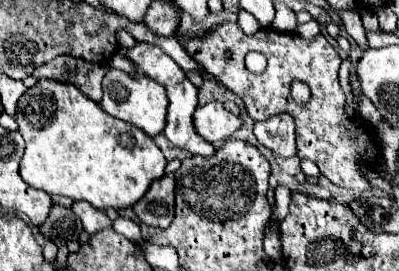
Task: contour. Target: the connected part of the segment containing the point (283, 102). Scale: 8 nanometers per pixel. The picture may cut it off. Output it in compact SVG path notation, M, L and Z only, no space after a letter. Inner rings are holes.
M227 22L204 32L202 36L182 36L176 30L174 38L206 72L214 74L230 92L242 98L252 120L268 120L276 114L290 114L296 122L298 158L312 160L320 168L320 174L336 186L358 192L372 190L366 178L360 176L358 168L360 162L368 166L378 162L380 150L374 140L374 128L362 120L350 120L346 116L346 98L338 82L338 68L342 60L322 34L312 40L304 40L296 32L274 32L274 28L268 26L252 36L246 36L237 23ZM252 50L262 52L268 58L268 68L262 74L252 74L244 66L244 58ZM224 52L231 52L234 56L227 58ZM294 80L308 84L312 92L308 104L298 104L292 98L290 86Z

